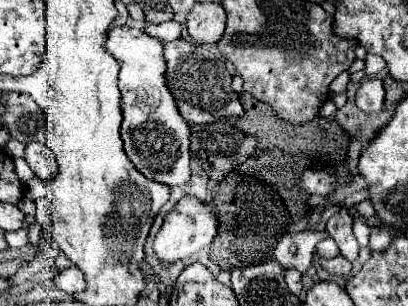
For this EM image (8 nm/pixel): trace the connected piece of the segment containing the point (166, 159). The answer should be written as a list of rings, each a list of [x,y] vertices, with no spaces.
[[[112,25],[106,33],[104,47],[120,65],[118,87],[122,93],[122,141],[124,151],[134,167],[148,179],[178,187],[190,179],[190,127],[178,113],[174,97],[164,83],[166,61],[162,55],[162,43],[148,37],[144,31],[128,25]]]

